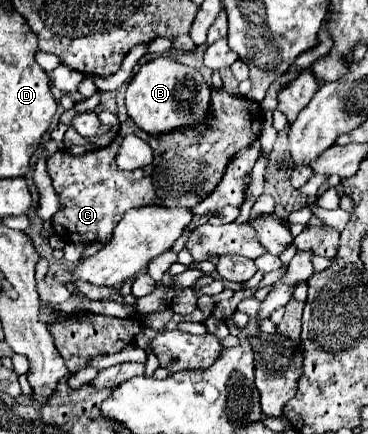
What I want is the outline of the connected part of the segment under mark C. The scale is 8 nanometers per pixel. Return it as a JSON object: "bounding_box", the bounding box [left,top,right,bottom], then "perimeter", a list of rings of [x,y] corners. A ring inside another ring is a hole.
{"bounding_box":[46,91,264,245],"perimeter":[[[226,91],[212,93],[212,117],[218,125],[210,131],[198,127],[184,133],[170,133],[160,139],[152,137],[150,147],[154,151],[154,161],[134,171],[120,171],[116,167],[116,151],[122,143],[120,135],[116,135],[108,147],[84,155],[72,155],[68,151],[50,155],[46,159],[48,175],[60,201],[60,209],[52,217],[54,235],[74,245],[110,241],[114,227],[128,209],[144,205],[196,207],[214,191],[234,153],[260,137],[264,119],[258,103],[244,97],[230,97]]]}

